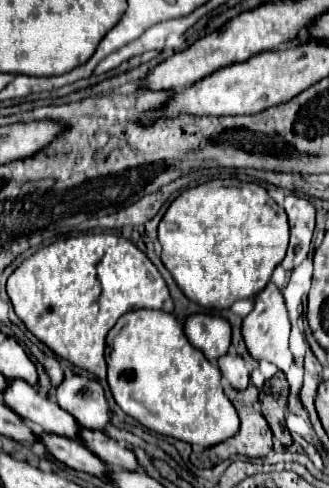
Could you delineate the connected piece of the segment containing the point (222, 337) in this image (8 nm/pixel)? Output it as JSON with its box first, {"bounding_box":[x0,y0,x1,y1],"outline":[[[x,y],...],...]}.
{"bounding_box":[185,313,231,361],"outline":[[[195,313],[185,319],[185,335],[189,343],[213,361],[229,351],[231,325],[227,319],[207,313]]]}

